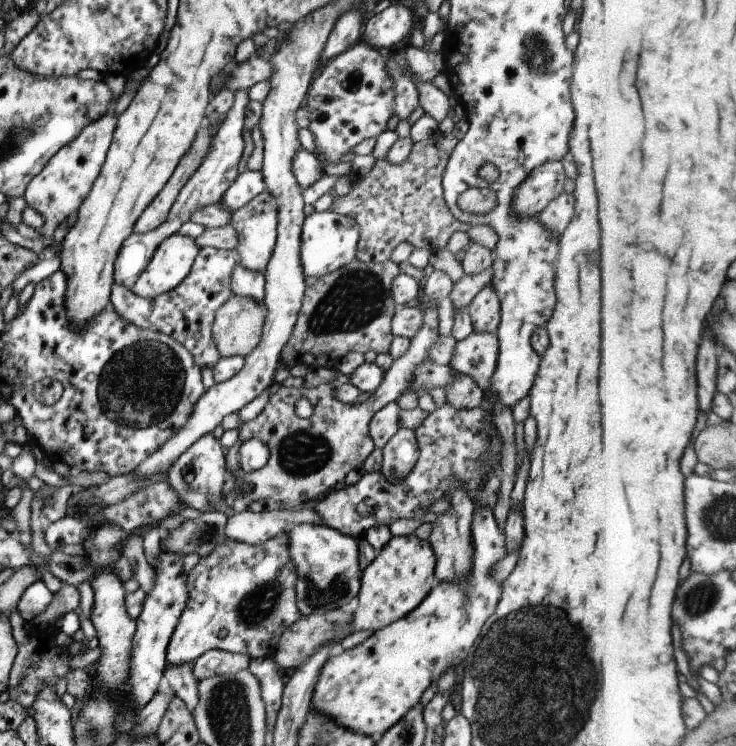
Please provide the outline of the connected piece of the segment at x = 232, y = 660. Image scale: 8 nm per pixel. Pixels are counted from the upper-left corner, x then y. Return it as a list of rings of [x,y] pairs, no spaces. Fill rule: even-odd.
[[[209,649],[193,663],[196,680],[204,680],[208,676],[234,674],[248,669],[251,658],[247,654],[231,653],[222,649]]]

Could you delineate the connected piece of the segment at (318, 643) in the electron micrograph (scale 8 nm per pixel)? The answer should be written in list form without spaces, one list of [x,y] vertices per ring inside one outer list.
[[[354,598],[350,604],[335,609],[331,613],[324,612],[323,614],[312,613],[308,616],[302,615],[300,620],[297,620],[290,628],[285,630],[276,646],[276,652],[270,656],[272,662],[279,670],[298,670],[318,648],[322,646],[339,647],[339,642],[346,638],[347,634],[352,634],[352,621],[354,620],[355,610],[358,608],[359,600]]]

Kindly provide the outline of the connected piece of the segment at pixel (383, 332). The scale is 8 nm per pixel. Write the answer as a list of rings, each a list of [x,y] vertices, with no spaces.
[[[352,260],[330,274],[306,278],[305,293],[298,320],[293,328],[290,340],[280,352],[280,360],[289,368],[296,364],[306,364],[309,369],[326,367],[336,369],[339,361],[350,352],[369,352],[390,354],[390,344],[395,339],[392,334],[391,320],[397,309],[392,300],[391,284],[399,275],[399,264],[390,260],[382,264]]]

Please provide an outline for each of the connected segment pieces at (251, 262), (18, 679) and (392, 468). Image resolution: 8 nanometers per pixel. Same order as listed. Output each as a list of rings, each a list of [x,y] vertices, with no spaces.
[[[264,188],[254,200],[250,200],[246,206],[243,206],[240,210],[236,210],[232,214],[231,225],[234,226],[234,230],[238,234],[238,242],[240,242],[234,249],[238,254],[238,263],[240,266],[244,266],[246,270],[264,272],[276,244],[278,202],[268,192],[268,188]]]
[[[32,621],[26,622],[29,627],[28,640],[18,646],[18,652],[10,674],[7,691],[9,698],[20,702],[24,710],[32,707],[36,702],[40,690],[44,686],[56,686],[60,678],[68,677],[72,670],[68,666],[68,652],[56,640],[56,634],[60,633],[55,625],[36,626]]]
[[[399,427],[398,432],[382,448],[381,472],[388,482],[402,482],[414,468],[419,456],[415,431]]]

